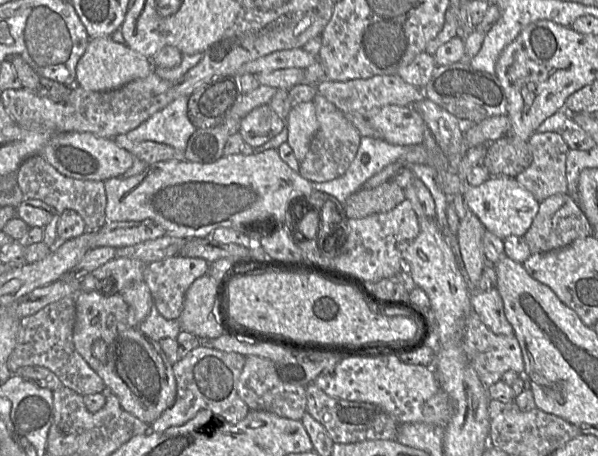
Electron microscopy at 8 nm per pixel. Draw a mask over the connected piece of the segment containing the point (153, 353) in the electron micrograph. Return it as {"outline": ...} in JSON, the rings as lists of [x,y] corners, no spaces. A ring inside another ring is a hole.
{"outline":[[[114,283],[99,285],[99,291],[78,292],[75,296],[76,320],[73,343],[76,351],[116,395],[120,406],[149,426],[176,399],[176,379],[159,343],[143,335],[129,323],[128,305],[121,294],[116,294]],[[103,340],[108,346],[107,360],[102,362],[92,354],[92,345]]]}

